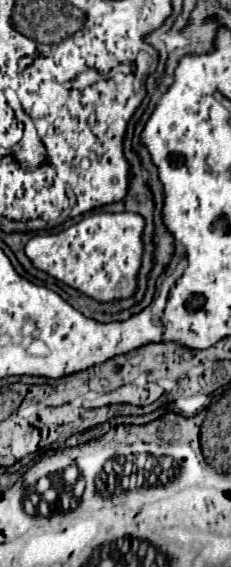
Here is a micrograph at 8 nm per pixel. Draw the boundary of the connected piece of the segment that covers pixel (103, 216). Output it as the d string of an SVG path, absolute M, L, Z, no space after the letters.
M94 213L84 217L80 223L68 227L62 233L56 235L34 235L26 243L26 257L32 261L32 265L54 279L70 285L72 289L102 301L110 303L112 299L124 299L132 297L138 291L138 271L142 265L142 255L144 255L144 243L142 243L142 233L144 233L146 221L138 213Z

